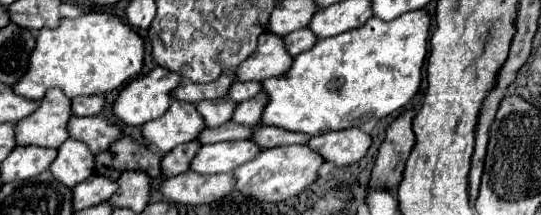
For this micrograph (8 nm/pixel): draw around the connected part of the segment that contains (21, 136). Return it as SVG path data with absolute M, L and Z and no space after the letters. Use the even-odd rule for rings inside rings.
M49 89L35 113L17 123L17 145L39 145L39 147L59 147L69 139L67 123L71 119L71 99L61 89Z

